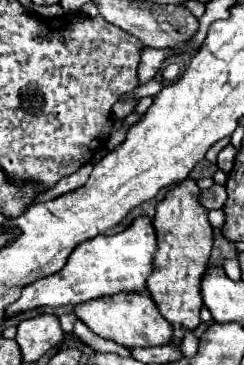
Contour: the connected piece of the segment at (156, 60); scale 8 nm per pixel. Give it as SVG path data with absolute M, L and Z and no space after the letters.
M144 47L144 49L142 49L142 59L140 59L140 65L138 65L140 83L150 81L150 79L158 73L158 69L160 69L160 65L162 65L162 61L164 61L166 57L168 57L166 49Z

